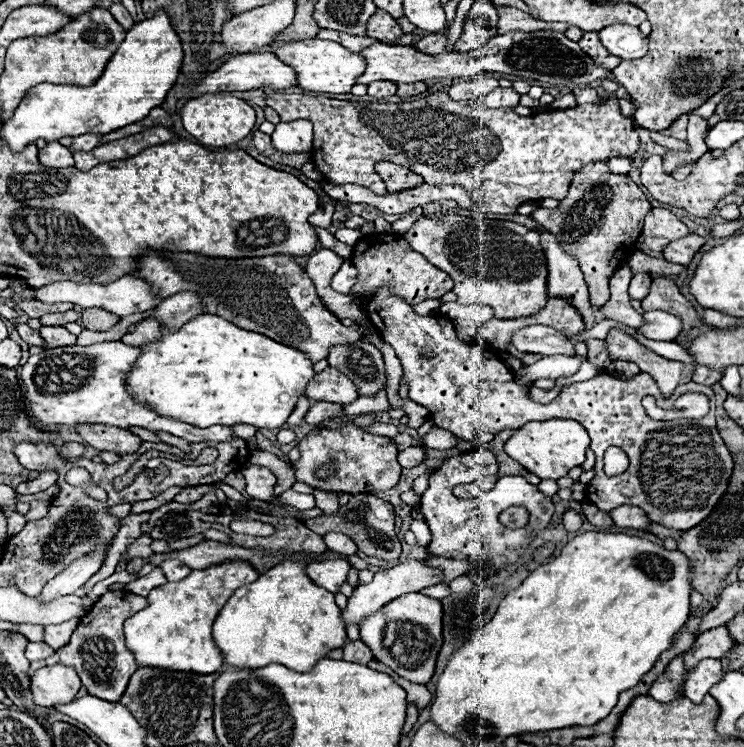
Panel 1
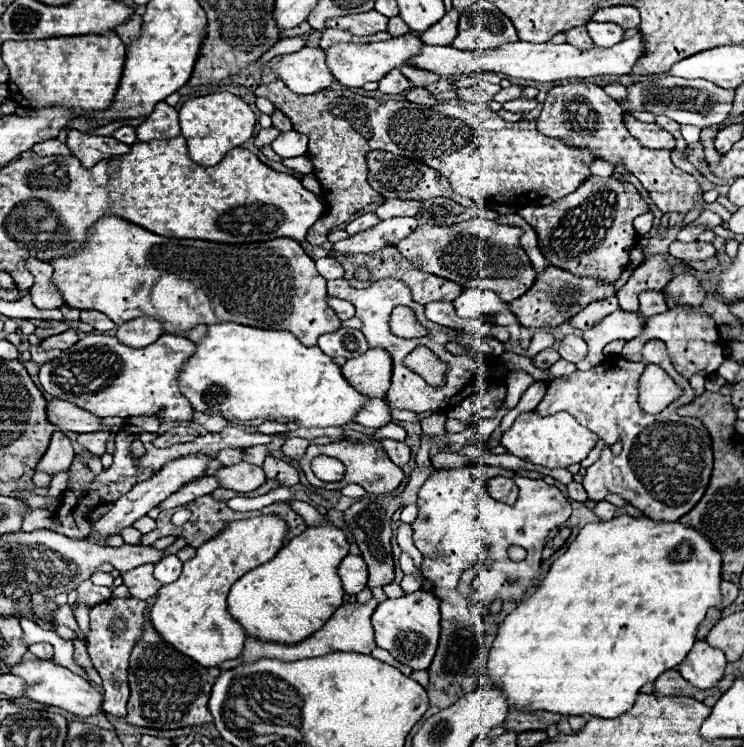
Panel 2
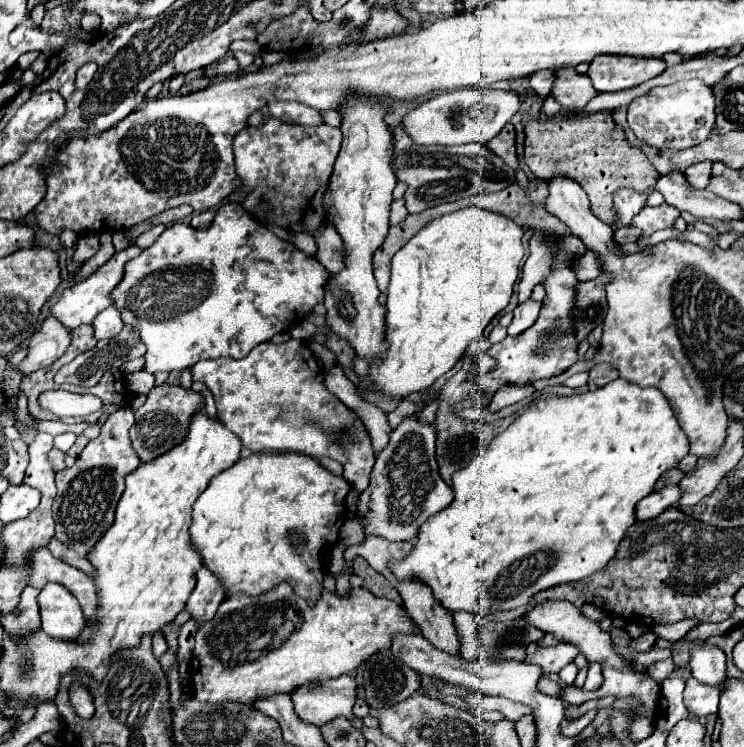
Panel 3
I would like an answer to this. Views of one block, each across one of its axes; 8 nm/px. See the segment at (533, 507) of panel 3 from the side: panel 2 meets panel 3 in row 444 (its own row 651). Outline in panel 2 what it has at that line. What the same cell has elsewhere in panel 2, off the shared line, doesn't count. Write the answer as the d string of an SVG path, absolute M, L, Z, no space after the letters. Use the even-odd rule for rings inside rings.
M618 516L608 522L598 524L586 524L576 540L568 546L566 554L562 554L546 576L540 578L536 584L536 590L532 596L524 598L514 612L510 612L502 626L498 628L498 636L492 642L492 648L488 652L486 662L486 676L490 678L492 688L500 688L508 700L510 708L516 710L546 710L552 714L564 714L564 716L600 716L600 718L616 718L632 708L638 690L646 682L654 682L662 672L672 670L678 666L690 648L694 646L694 636L698 624L704 620L706 610L720 604L720 552L698 532L692 528L682 528L678 522L654 522L650 518L632 518L632 516Z

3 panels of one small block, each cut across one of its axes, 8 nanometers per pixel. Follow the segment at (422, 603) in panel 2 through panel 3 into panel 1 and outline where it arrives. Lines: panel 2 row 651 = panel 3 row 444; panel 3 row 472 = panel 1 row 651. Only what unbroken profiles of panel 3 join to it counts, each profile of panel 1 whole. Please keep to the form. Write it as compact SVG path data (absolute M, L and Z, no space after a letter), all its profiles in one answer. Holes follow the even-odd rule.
M420 592L404 594L384 608L376 610L372 616L364 618L360 624L360 638L372 650L372 654L390 666L398 676L416 682L428 684L438 652L442 648L442 604L436 598L428 598Z

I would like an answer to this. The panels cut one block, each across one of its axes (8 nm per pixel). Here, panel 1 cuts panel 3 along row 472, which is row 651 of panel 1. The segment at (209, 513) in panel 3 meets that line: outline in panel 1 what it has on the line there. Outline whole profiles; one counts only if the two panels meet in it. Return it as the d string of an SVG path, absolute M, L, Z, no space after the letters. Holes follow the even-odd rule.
M282 562L282 564L276 564L274 568L270 568L266 574L262 574L256 582L252 584L246 584L242 588L238 588L230 600L224 604L224 608L220 610L218 618L214 620L214 626L212 626L212 638L220 650L220 654L224 656L224 668L264 668L268 664L284 664L286 668L290 670L296 670L296 672L310 672L314 668L314 664L318 664L322 658L326 658L332 650L338 650L338 648L344 648L344 644L348 642L348 636L346 636L346 630L344 630L344 622L342 622L342 610L336 606L334 602L334 594L330 594L328 590L316 586L306 574L304 574L304 566L308 562Z

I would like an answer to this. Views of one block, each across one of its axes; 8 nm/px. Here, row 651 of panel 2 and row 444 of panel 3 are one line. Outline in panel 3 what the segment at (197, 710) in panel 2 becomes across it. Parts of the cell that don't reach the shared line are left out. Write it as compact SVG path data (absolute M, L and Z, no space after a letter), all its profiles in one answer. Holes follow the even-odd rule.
M162 384L162 386L154 386L148 392L146 402L134 412L134 426L130 428L130 440L134 450L138 452L142 462L150 462L156 456L160 456L162 452L168 452L170 448L174 448L176 444L182 442L182 436L186 436L186 428L190 424L190 416L198 410L204 408L204 396L194 392L192 388L186 390L182 386L174 386L174 384Z

